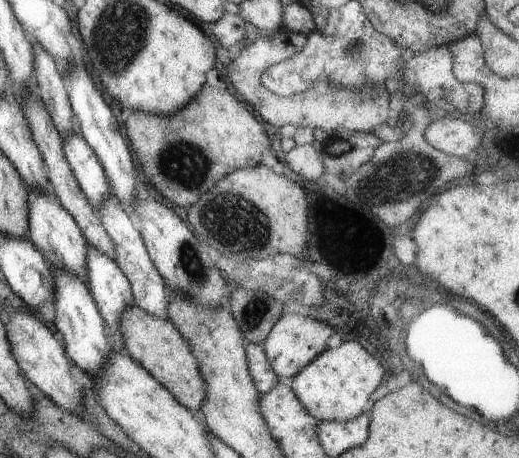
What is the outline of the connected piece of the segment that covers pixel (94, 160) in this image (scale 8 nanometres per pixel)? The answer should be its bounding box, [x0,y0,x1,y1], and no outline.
[61,133,111,209]

